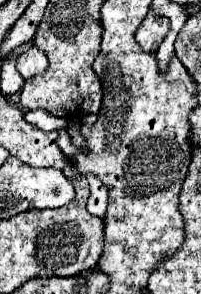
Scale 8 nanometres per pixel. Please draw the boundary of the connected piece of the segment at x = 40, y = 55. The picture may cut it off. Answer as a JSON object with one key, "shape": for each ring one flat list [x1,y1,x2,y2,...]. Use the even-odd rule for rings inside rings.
{"shape":[[31,45,29,51,17,57,17,69,25,79,41,75,47,69,47,55,37,45]]}

